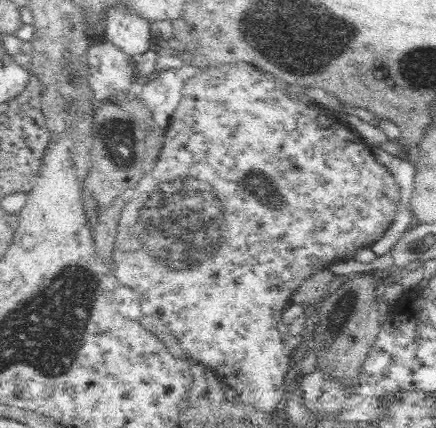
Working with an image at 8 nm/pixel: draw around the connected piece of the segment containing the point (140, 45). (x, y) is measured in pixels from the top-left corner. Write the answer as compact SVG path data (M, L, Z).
M116 5L107 10L104 22L105 38L118 49L135 58L149 50L149 20L134 13L126 5Z

